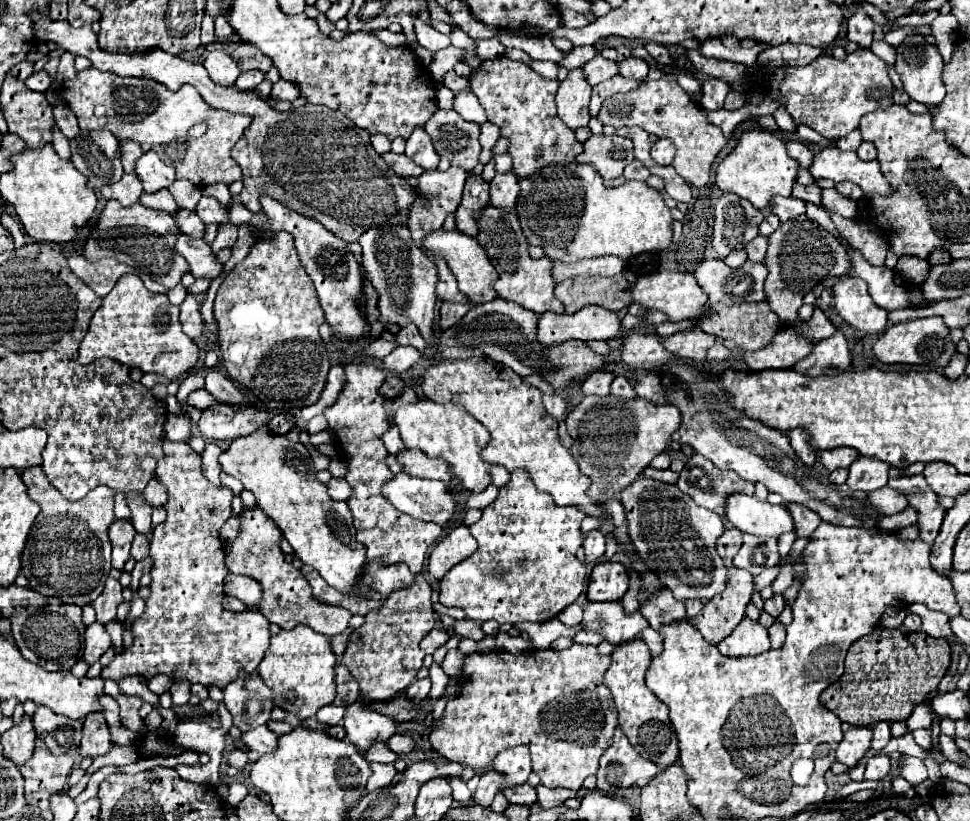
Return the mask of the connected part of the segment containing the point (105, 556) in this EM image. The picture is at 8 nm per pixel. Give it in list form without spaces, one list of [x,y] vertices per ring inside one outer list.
[[[41,467],[25,469],[23,483],[27,485],[29,497],[41,507],[21,557],[23,575],[29,577],[33,591],[41,595],[59,597],[61,601],[79,607],[93,603],[101,595],[112,569],[108,529],[115,519],[115,491],[109,487],[97,487],[81,501],[69,501],[49,483]]]

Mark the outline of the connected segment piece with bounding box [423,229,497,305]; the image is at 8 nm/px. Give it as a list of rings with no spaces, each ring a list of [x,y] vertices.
[[[457,229],[453,231],[433,231],[425,237],[425,249],[443,257],[451,269],[451,273],[455,275],[457,283],[459,283],[459,291],[473,303],[487,303],[487,301],[493,301],[497,297],[497,293],[493,291],[493,281],[497,281],[497,271],[493,269],[493,263],[489,261],[485,249],[477,243],[477,239],[469,237],[469,235],[463,235],[459,233]]]

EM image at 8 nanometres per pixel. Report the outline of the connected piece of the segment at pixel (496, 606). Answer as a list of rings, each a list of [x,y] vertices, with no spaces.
[[[521,469],[511,473],[511,481],[499,489],[499,499],[483,509],[483,517],[469,526],[471,535],[477,539],[479,549],[459,565],[455,565],[441,579],[441,603],[447,607],[459,607],[473,621],[495,619],[499,623],[521,621],[547,621],[559,615],[567,605],[583,591],[585,565],[575,557],[575,551],[583,545],[581,525],[583,513],[577,507],[557,507],[549,493],[537,491],[529,475]]]

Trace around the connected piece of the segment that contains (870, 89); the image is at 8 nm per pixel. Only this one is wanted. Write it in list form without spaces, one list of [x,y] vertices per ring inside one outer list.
[[[857,49],[855,53],[849,53],[847,59],[843,61],[837,61],[831,55],[821,55],[805,67],[785,65],[783,69],[785,69],[785,77],[779,85],[779,99],[773,99],[773,95],[765,91],[763,101],[759,105],[745,103],[741,109],[735,111],[715,111],[715,113],[707,111],[705,117],[713,125],[721,127],[723,135],[731,139],[731,135],[741,123],[757,121],[763,115],[773,115],[777,107],[783,105],[797,125],[801,123],[809,125],[811,129],[815,129],[827,139],[841,139],[843,135],[859,127],[863,115],[893,105],[891,101],[893,83],[887,75],[887,65],[867,49]]]

